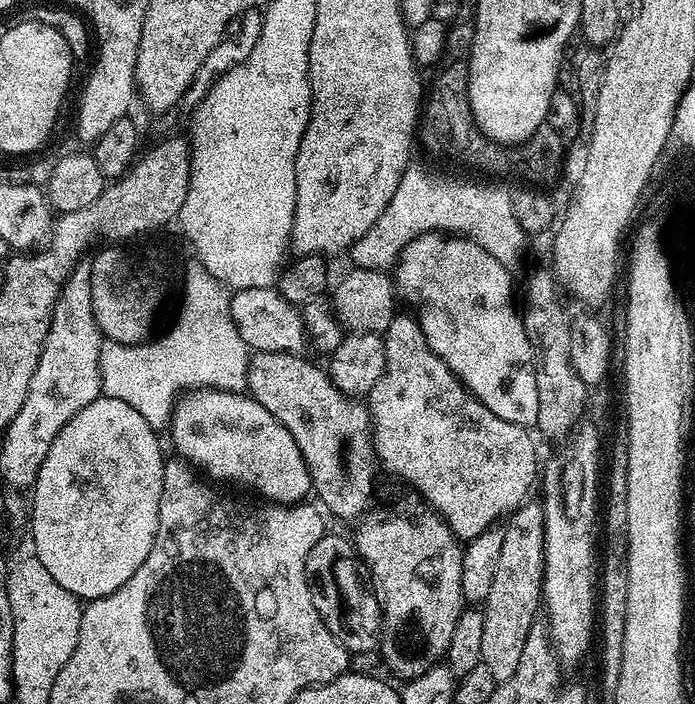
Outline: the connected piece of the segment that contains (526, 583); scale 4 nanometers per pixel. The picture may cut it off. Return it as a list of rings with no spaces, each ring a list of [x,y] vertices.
[[[525,502],[521,504],[515,512],[507,517],[506,523],[503,525],[504,537],[502,538],[502,551],[498,557],[498,571],[494,573],[494,583],[490,585],[490,594],[482,605],[484,625],[482,626],[482,658],[480,663],[490,669],[490,674],[494,674],[497,682],[510,679],[514,674],[514,670],[518,670],[518,661],[522,658],[522,646],[526,646],[526,634],[530,634],[530,626],[537,623],[536,611],[539,613],[542,608],[542,593],[544,591],[544,506],[540,502],[532,503]]]

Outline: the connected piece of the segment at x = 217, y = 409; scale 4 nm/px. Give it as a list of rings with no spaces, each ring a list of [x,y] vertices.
[[[217,388],[185,391],[172,410],[171,432],[172,444],[176,447],[175,455],[181,460],[187,460],[193,468],[213,481],[229,480],[232,484],[253,488],[258,495],[264,496],[260,498],[274,504],[298,504],[309,499],[312,479],[302,458],[302,450],[298,450],[298,442],[294,442],[286,426],[282,426],[282,422],[278,422],[278,418],[274,418],[274,414],[270,414],[270,410],[252,399],[251,395],[223,392]]]

